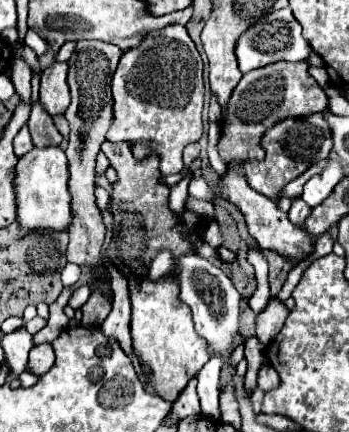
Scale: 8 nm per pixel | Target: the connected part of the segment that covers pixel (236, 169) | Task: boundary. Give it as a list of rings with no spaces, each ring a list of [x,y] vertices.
[[[231,163],[229,165],[229,173],[223,177],[221,181],[221,195],[227,197],[231,203],[235,203],[243,217],[245,217],[245,223],[247,223],[247,229],[251,233],[251,237],[255,237],[255,241],[263,247],[263,249],[273,249],[277,253],[281,253],[283,257],[291,259],[291,261],[301,261],[303,257],[307,257],[311,251],[313,251],[313,243],[307,235],[307,231],[295,227],[289,219],[287,219],[287,213],[283,213],[273,201],[269,201],[265,195],[253,191],[245,177],[241,175],[241,165],[237,163]]]

